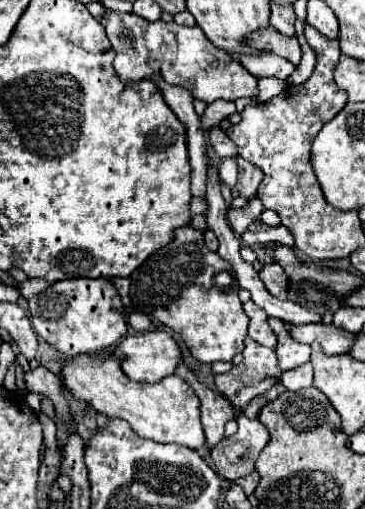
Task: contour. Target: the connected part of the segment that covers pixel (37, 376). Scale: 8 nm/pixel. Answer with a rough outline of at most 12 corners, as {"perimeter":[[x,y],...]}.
{"perimeter":[[46,366],[24,372],[28,392],[50,398],[56,414],[70,426],[60,378]]}

